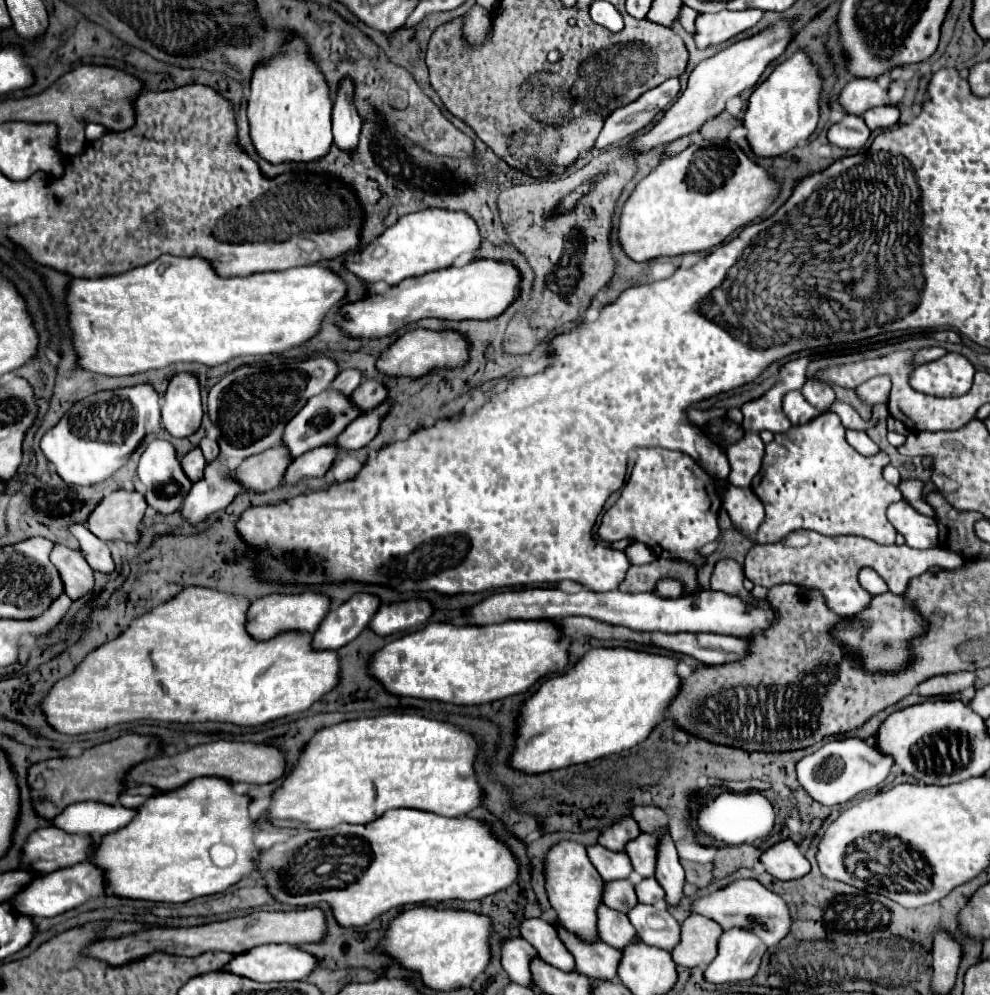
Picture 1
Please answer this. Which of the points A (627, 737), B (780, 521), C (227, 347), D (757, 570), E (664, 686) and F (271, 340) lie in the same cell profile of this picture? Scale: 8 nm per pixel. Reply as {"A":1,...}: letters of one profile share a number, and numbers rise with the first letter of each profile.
{"A":1,"B":2,"C":3,"D":4,"E":1,"F":3}

